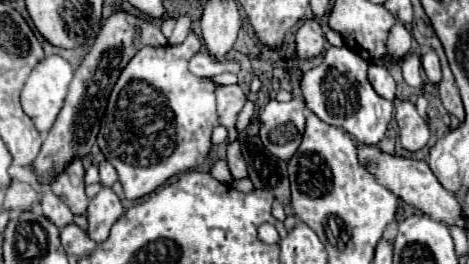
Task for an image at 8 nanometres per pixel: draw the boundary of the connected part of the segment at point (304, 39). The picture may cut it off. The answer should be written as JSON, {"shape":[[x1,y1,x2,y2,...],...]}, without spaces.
{"shape":[[306,20,296,32,296,54,298,58,314,58,326,46,324,32,316,20]]}

